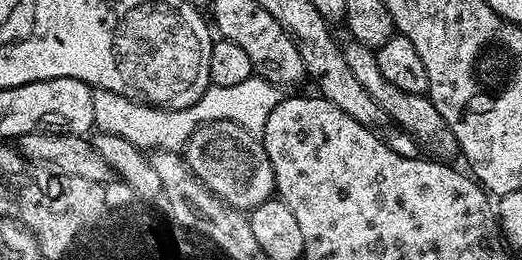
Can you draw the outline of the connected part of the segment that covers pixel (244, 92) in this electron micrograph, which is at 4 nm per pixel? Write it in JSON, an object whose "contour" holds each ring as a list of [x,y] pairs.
{"contour":[[[256,75],[243,79],[243,83],[238,83],[236,87],[210,84],[202,93],[205,94],[198,101],[193,101],[182,109],[173,109],[177,107],[158,107],[140,99],[130,99],[125,94],[110,89],[93,89],[93,123],[97,133],[119,135],[119,139],[127,139],[127,143],[142,151],[181,151],[189,136],[206,123],[241,125],[250,131],[264,130],[267,115],[271,115],[271,111],[275,111],[283,99],[282,94],[277,94],[280,93],[278,86]]]}

